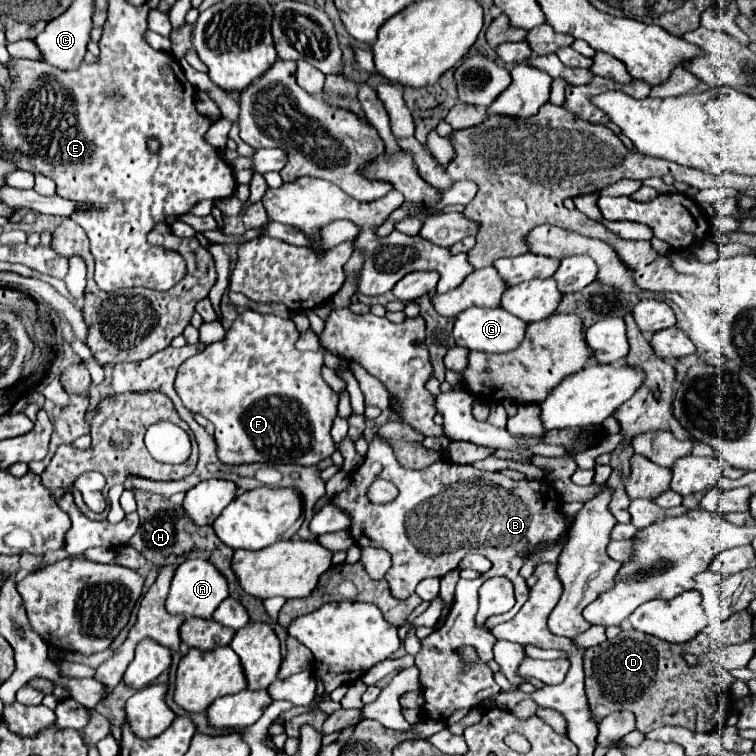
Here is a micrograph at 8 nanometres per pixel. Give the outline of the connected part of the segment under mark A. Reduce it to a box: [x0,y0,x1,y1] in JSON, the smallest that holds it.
[166,559,228,619]

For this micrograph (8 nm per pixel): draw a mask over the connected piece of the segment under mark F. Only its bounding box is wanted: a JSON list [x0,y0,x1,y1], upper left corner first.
[176,309,338,465]

